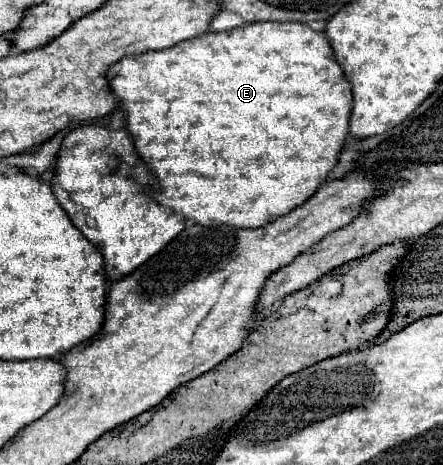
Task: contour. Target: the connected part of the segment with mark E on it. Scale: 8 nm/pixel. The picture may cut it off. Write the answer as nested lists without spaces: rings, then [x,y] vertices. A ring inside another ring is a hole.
[[[252,22],[228,32],[206,32],[202,36],[182,40],[164,50],[152,50],[138,56],[126,56],[108,70],[108,84],[118,96],[120,106],[126,110],[126,128],[132,134],[134,146],[150,170],[160,178],[160,192],[154,192],[154,200],[174,210],[184,220],[196,224],[230,224],[238,228],[258,228],[280,216],[286,216],[296,206],[304,204],[326,176],[338,164],[338,156],[348,138],[352,88],[344,76],[344,70],[334,58],[332,46],[324,32],[312,30],[302,22]]]

